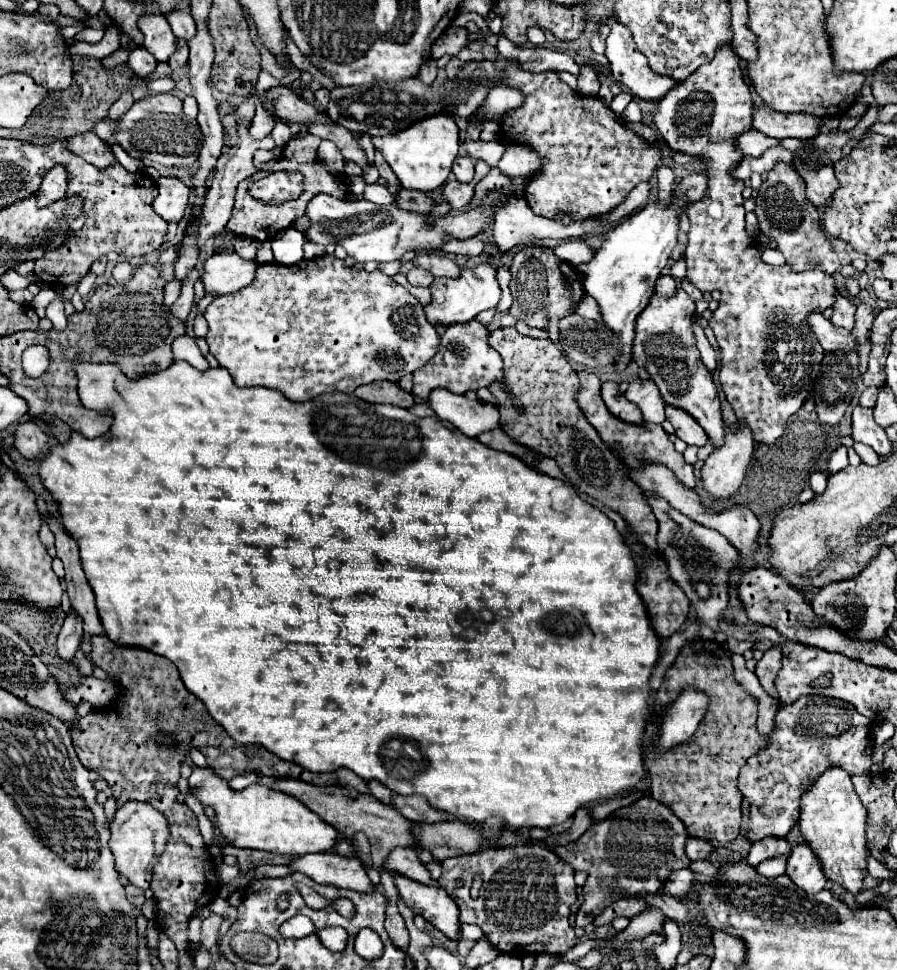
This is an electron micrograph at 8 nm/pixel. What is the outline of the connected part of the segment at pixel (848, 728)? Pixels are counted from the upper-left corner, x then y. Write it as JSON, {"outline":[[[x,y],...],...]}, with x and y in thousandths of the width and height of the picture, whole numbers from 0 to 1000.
{"outline":[[[893,719],[884,727],[868,731],[860,768],[837,780],[826,793],[822,813],[835,828],[833,867],[853,863],[873,865],[891,844],[891,820],[911,803],[911,791],[938,791],[946,799],[969,797],[973,778],[971,743],[960,739],[951,727],[924,719]]]}

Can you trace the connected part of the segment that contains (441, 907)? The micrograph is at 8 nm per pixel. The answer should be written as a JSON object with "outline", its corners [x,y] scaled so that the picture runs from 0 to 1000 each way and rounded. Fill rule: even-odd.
{"outline":[[[438,902],[440,912],[463,943],[474,945],[483,956],[487,956],[496,966],[512,970],[514,968],[514,949],[507,929],[487,912],[465,912],[447,902]]]}

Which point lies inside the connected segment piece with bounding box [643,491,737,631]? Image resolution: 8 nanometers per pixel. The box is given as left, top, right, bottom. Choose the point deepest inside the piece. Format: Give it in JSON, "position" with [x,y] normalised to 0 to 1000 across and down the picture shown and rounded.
{"position":[779,576]}

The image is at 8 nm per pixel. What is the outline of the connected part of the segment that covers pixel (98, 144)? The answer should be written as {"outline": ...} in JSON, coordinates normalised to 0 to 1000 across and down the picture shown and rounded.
{"outline":[[[104,137],[84,139],[84,141],[75,143],[72,147],[75,147],[77,156],[86,158],[88,162],[99,166],[108,174],[119,174],[119,172],[124,172],[130,166],[126,154],[117,145],[113,145],[108,139],[104,139]]]}

